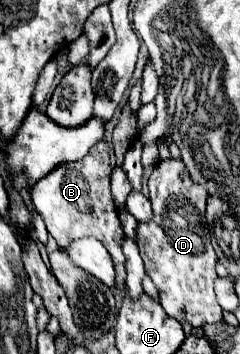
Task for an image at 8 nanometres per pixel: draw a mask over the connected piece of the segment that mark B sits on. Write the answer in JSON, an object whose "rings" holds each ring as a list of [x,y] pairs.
{"rings":[[[102,140],[92,148],[82,160],[60,164],[48,176],[40,178],[32,188],[32,202],[36,212],[44,218],[48,232],[58,242],[62,250],[66,250],[74,240],[84,236],[98,238],[106,250],[110,250],[114,264],[116,264],[116,286],[124,286],[126,268],[124,268],[124,254],[122,254],[122,226],[112,204],[110,196],[110,154],[108,144]]]}

